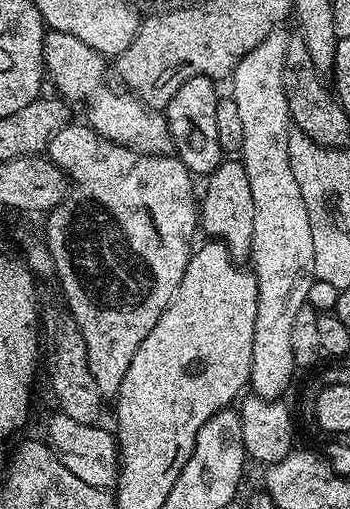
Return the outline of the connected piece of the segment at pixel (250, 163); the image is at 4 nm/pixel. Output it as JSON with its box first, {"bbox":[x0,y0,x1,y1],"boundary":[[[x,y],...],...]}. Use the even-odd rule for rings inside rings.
{"bbox":[232,28,316,400],"boundary":[[[275,28],[267,38],[260,40],[260,44],[256,44],[256,48],[252,48],[252,52],[239,60],[232,75],[232,97],[236,108],[240,108],[240,120],[244,120],[244,148],[240,161],[248,172],[254,205],[248,258],[254,261],[252,269],[258,281],[258,307],[248,386],[257,397],[275,400],[283,397],[290,377],[296,372],[291,343],[292,324],[301,306],[307,303],[309,288],[316,279],[312,227],[308,225],[304,196],[300,196],[300,184],[296,184],[296,176],[292,176],[288,156],[292,119],[282,87],[286,39],[287,35],[281,34],[281,29]]]}

